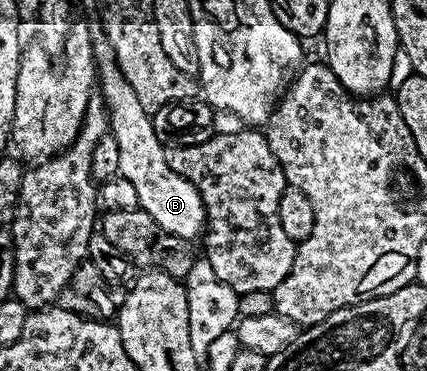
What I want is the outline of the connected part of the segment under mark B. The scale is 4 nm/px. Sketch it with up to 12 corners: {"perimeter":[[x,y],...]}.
{"perimeter":[[90,27],[98,90],[120,172],[139,209],[193,241],[205,231],[199,192],[168,164],[151,113]]}

